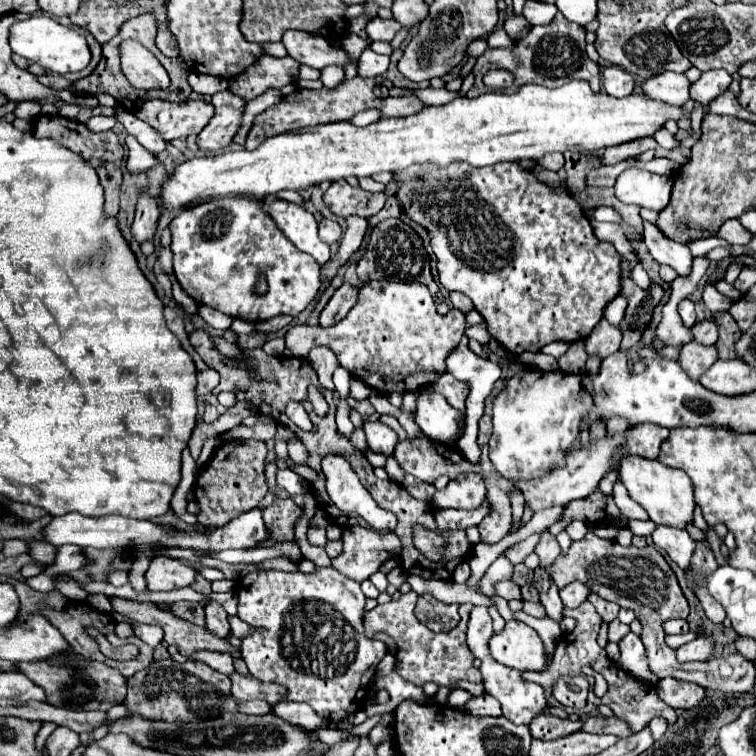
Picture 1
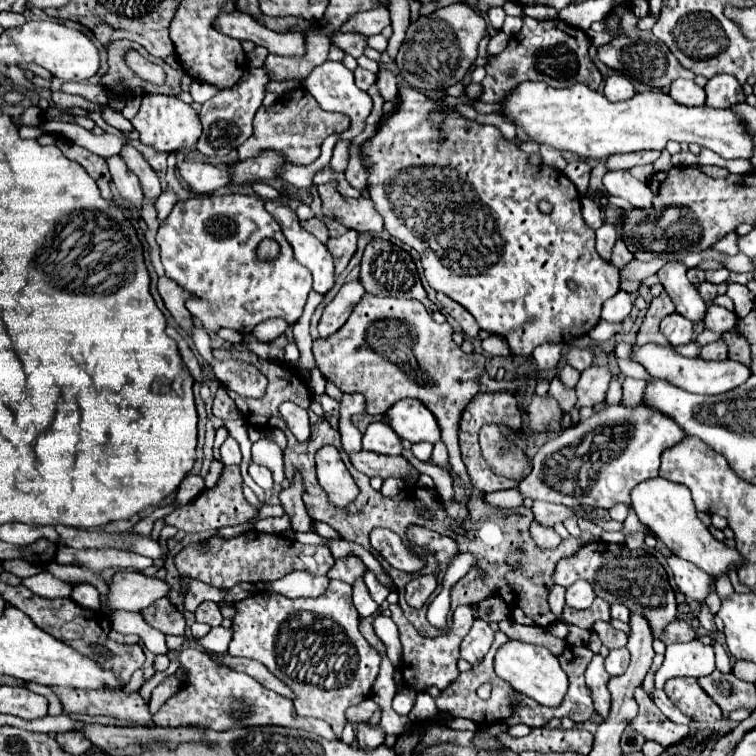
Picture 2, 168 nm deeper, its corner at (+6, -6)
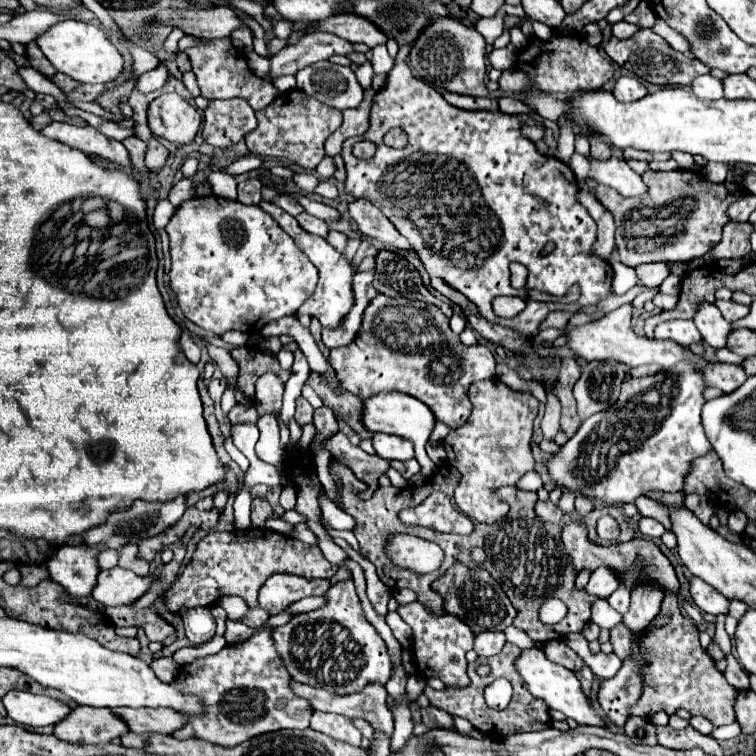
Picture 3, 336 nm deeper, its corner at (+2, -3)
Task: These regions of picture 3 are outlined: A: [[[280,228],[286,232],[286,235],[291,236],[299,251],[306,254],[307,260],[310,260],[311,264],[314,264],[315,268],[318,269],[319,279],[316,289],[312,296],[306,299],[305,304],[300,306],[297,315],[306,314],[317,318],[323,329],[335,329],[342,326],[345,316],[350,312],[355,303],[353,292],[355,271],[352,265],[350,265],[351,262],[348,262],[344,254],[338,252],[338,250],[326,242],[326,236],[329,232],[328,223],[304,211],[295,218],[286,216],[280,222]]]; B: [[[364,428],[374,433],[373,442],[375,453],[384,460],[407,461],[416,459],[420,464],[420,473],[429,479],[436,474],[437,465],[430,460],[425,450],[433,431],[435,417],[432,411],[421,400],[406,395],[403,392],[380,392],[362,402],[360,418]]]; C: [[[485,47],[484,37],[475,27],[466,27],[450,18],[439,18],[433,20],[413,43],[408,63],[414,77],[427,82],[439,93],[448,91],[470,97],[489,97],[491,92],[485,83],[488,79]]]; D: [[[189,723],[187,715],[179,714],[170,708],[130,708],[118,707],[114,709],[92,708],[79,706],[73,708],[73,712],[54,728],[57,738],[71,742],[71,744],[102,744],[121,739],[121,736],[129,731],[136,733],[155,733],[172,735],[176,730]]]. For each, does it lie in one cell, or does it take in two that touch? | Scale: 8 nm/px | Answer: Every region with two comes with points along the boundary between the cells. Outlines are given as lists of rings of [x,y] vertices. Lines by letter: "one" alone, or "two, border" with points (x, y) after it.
A: two, border (296, 217), (295, 220), (304, 230), (325, 239)
B: two, border (374, 433), (390, 433), (408, 439), (412, 444), (415, 458)
C: one
D: two, border (113, 709), (128, 726), (129, 730)

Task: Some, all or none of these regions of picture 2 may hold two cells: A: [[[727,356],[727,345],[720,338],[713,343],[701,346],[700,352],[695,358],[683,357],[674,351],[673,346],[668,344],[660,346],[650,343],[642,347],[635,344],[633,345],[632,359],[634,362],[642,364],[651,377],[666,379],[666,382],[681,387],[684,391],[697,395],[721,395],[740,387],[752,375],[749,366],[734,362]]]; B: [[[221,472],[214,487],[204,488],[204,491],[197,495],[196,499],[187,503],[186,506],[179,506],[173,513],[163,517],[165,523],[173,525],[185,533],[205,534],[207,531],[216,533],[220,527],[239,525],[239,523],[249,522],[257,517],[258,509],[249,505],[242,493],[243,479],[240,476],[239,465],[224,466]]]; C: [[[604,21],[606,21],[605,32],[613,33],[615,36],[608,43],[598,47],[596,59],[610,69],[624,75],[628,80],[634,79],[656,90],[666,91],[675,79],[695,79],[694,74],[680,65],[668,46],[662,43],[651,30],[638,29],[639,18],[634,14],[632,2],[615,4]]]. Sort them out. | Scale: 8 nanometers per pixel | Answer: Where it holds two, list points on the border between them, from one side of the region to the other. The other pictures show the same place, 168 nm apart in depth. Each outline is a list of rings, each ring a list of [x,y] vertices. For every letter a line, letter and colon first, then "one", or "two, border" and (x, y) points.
A: two, border (696, 357), (704, 360), (726, 358)
B: one
C: one

